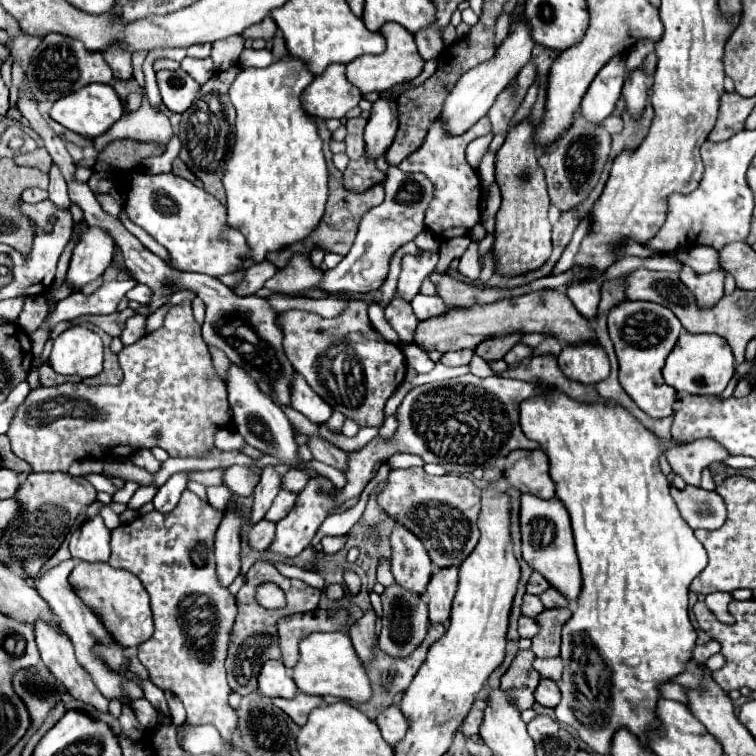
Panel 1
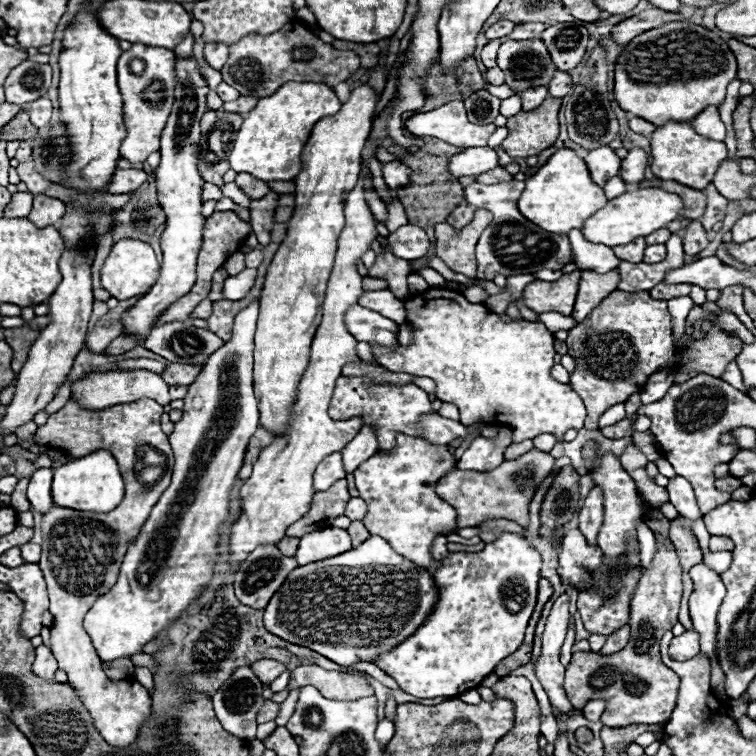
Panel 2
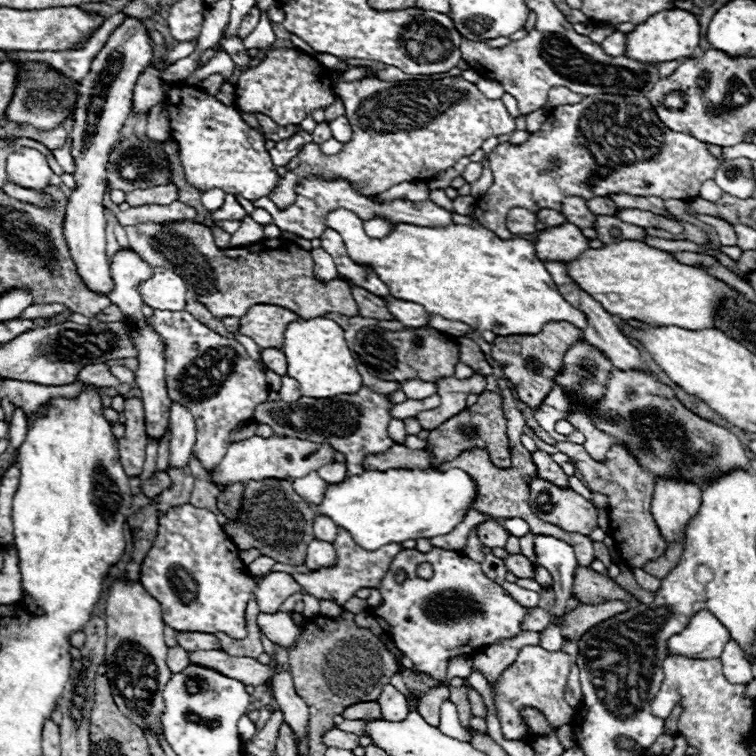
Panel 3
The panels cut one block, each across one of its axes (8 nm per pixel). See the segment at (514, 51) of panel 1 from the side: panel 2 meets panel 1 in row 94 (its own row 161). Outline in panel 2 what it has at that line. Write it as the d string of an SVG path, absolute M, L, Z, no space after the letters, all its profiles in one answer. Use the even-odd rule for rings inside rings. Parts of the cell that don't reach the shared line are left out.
M466 148L454 154L448 162L448 172L456 178L462 176L478 176L498 166L498 156L492 148Z

